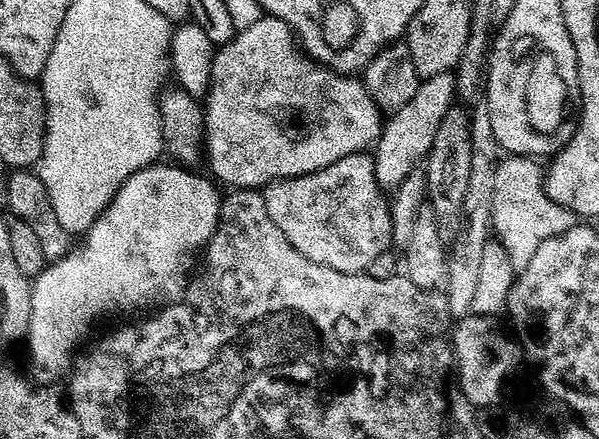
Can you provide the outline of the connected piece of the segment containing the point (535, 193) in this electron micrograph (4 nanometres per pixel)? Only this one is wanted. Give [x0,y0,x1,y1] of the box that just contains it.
[492,155,576,272]

